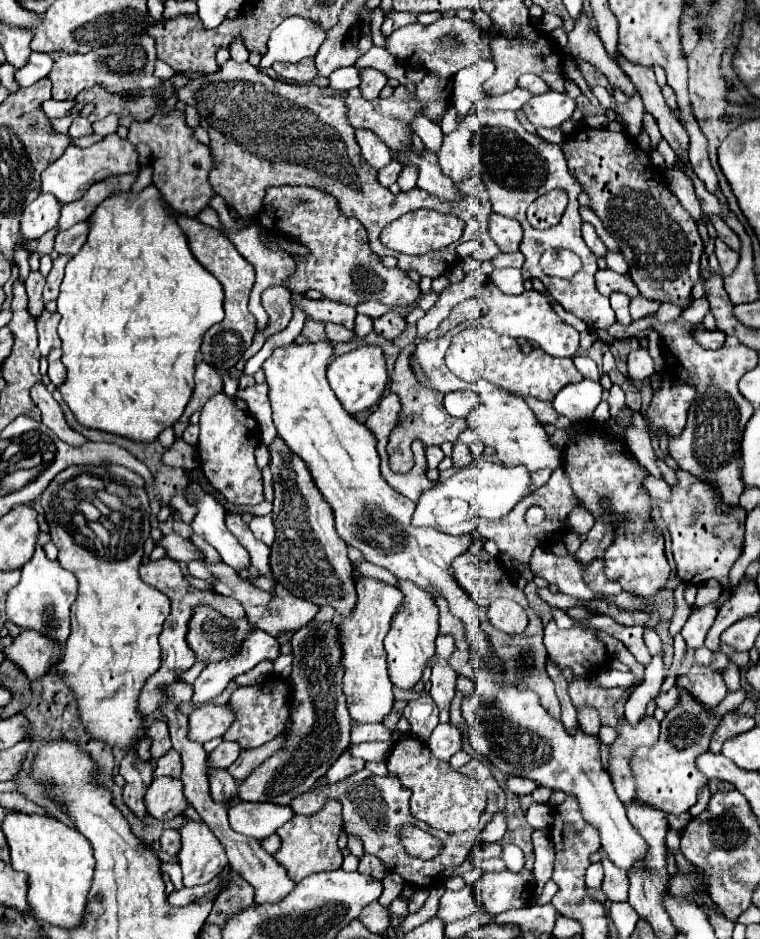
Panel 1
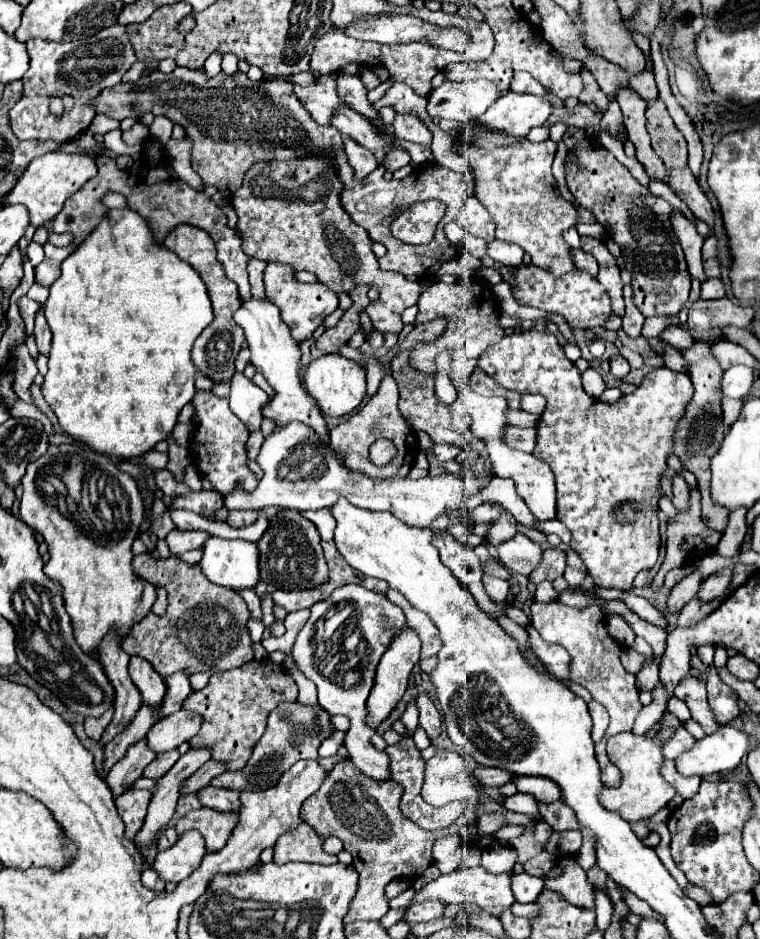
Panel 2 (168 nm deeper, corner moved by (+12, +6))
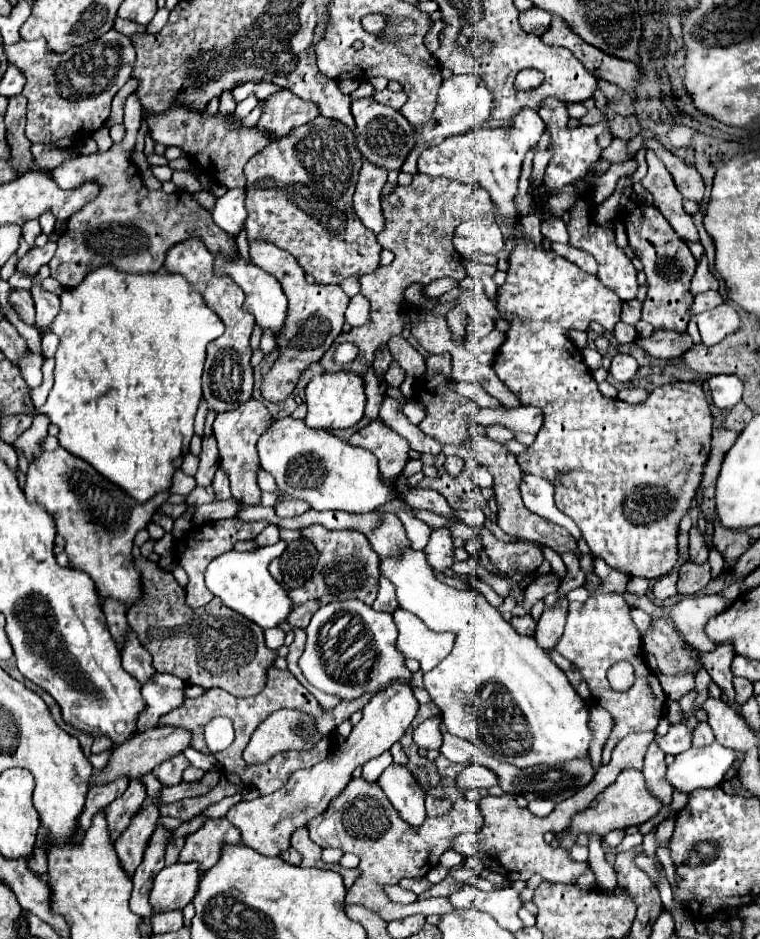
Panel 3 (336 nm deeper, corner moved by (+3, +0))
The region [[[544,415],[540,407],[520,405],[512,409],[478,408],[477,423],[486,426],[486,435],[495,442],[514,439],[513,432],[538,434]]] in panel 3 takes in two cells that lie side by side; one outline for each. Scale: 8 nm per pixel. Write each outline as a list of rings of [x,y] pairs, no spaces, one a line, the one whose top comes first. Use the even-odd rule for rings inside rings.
[[[520,405],[512,409],[478,408],[477,423],[505,425],[512,432],[538,434],[543,426],[544,415],[540,407]]]
[[[492,423],[486,426],[486,435],[495,442],[514,439],[513,432],[500,423]]]

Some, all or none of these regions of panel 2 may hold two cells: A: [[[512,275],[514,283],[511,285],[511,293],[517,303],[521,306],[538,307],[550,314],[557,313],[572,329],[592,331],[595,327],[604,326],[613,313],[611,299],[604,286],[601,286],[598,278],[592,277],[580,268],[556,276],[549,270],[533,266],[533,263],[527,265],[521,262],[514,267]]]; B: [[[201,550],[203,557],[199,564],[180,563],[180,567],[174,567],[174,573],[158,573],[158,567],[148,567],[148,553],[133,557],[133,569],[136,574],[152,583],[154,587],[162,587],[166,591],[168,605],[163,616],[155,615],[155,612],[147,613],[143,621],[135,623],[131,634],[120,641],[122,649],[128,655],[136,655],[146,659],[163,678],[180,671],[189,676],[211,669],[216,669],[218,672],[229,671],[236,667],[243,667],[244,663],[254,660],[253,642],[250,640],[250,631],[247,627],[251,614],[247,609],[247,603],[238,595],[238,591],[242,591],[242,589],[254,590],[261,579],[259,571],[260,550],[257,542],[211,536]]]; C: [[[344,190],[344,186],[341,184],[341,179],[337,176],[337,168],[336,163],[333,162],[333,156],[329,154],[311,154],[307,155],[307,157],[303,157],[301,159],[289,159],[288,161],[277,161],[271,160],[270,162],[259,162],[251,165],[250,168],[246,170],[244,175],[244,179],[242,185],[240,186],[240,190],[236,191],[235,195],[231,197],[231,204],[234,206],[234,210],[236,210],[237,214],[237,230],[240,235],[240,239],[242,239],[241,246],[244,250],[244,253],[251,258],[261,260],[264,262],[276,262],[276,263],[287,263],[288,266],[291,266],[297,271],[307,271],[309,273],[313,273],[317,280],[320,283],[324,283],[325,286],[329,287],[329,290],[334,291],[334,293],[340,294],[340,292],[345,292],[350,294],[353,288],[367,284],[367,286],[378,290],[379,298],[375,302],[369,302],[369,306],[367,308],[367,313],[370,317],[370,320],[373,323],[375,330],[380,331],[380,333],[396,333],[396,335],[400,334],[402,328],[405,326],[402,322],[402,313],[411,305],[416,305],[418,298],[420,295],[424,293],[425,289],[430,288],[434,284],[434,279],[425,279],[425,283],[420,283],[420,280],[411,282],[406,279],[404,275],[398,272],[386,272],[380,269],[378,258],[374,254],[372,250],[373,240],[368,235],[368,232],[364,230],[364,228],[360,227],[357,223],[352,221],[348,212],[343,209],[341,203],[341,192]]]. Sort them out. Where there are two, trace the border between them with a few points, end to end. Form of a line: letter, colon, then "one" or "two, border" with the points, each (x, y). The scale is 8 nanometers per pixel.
A: one
B: two, border (199, 564), (199, 571), (208, 580), (221, 587), (226, 587), (237, 594)
C: one

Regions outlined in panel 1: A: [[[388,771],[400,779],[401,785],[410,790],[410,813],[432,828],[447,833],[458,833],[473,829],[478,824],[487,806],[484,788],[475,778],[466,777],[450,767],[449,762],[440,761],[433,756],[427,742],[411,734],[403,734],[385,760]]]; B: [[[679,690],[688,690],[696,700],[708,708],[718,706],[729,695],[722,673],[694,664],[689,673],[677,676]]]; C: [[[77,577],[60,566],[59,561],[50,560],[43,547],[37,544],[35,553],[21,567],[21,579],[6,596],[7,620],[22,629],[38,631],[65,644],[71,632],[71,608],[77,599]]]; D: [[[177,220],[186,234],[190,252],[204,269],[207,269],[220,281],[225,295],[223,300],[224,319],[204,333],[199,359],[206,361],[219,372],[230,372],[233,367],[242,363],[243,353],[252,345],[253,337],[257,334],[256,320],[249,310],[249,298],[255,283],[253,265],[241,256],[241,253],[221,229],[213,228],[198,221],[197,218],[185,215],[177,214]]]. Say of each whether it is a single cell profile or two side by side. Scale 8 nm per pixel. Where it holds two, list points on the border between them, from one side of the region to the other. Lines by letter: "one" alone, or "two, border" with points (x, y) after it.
A: one
B: one
C: one
D: one

